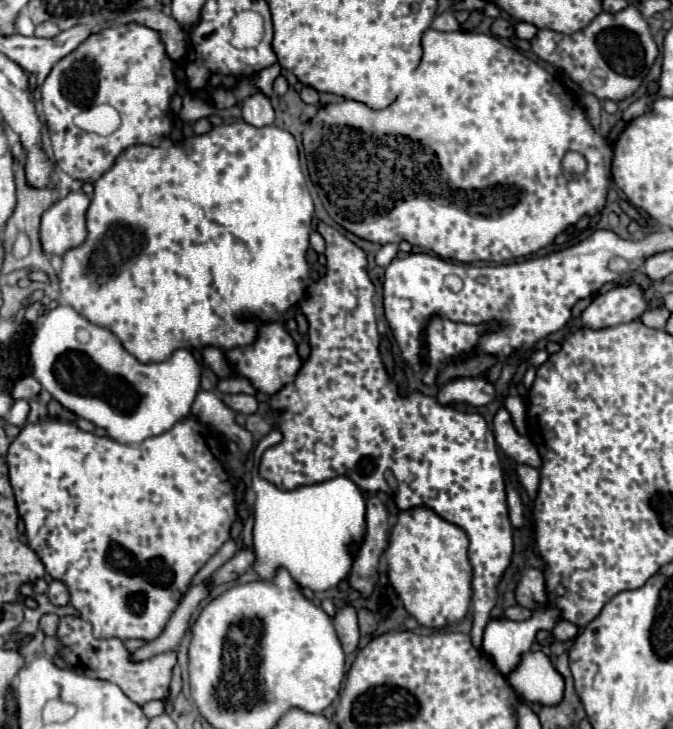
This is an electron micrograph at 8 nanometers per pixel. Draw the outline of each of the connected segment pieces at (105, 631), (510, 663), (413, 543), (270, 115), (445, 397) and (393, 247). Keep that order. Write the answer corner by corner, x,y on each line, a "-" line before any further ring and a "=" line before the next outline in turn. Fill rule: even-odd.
188,417
184,421
178,421
170,431
156,435
156,437
148,437
140,445
124,445
124,443
118,443
110,437
98,437
94,433
86,433
70,421
42,419
38,423
24,425
20,435
12,441
8,455
6,455
6,461
10,467
10,485
12,485
12,491
16,495
18,513
26,525
28,545
40,557
46,571
54,579
60,579
68,587
70,605
74,609
78,609
80,617
92,625
96,637
144,639
144,641
152,641
152,637
158,637
162,633
162,629
166,627
166,621
170,619
170,615
178,607
180,599
188,591
192,577
230,539
230,527
236,521
236,499
234,499
232,485
228,483
228,475
222,467
222,455
220,455
222,449
220,449
220,441
216,437
218,435
210,427
196,421
196,417
=
544,607
544,609
536,609
534,615
528,621
512,621
512,619
492,619
486,625
484,631
484,639
482,639
482,651
486,655
490,655
494,659
494,665
500,669
500,673
506,677
510,675
522,661
522,655
530,651
534,639
536,639
536,631
540,629
548,629
552,631
554,625
560,621
560,611
556,607
=
426,507
408,509
398,515
396,525
390,533
390,545
386,549
386,561
388,561
388,579
396,591
396,595
402,599
404,609
422,625
428,629
442,629
446,625
458,623
466,617
470,603
472,603
472,565
468,561
468,537
466,533
438,517
434,511
=
260,93
244,99
242,101
242,119
254,127
272,125
274,123
274,109
270,105
270,99
262,97
=
484,377
450,381
438,393
438,401
444,405
456,401
456,403
470,403
474,407
482,407
494,401
494,397
496,397
494,385
490,385
=
386,244
382,246
375,257
376,264
381,267
387,267
399,251
398,244

